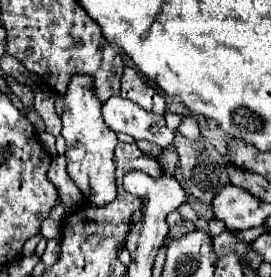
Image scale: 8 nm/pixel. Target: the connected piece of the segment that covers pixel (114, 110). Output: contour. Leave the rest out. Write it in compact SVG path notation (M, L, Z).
M115 95L103 105L103 119L107 127L115 133L127 133L133 139L153 141L159 147L173 143L173 131L167 129L165 117L147 113L139 105Z

